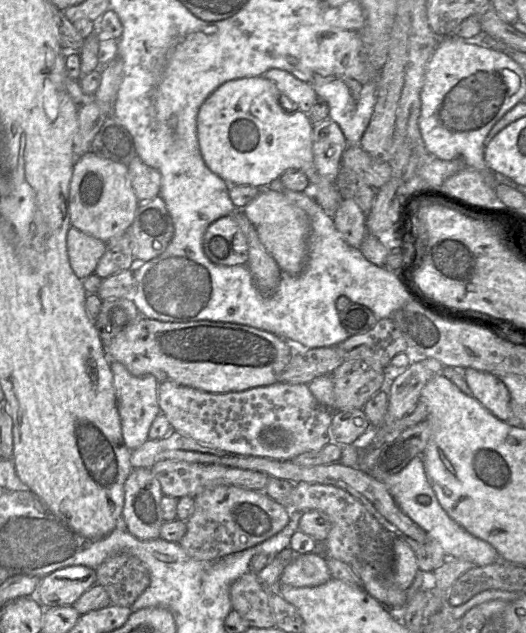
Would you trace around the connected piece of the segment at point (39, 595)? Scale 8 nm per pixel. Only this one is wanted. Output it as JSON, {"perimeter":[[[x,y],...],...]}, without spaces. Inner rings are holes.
{"perimeter":[[[82,565],[67,566],[41,578],[35,598],[44,608],[72,606],[95,583],[95,570]]]}

